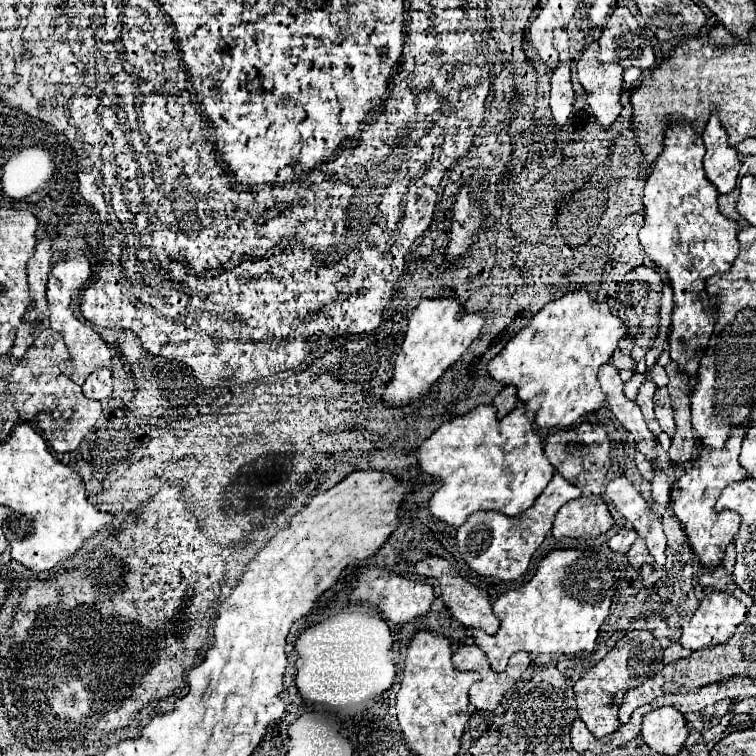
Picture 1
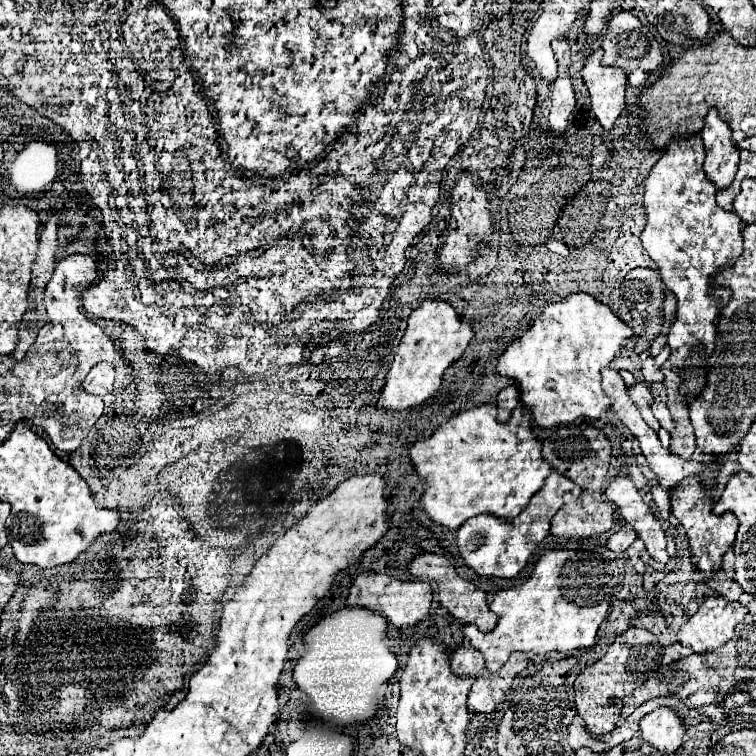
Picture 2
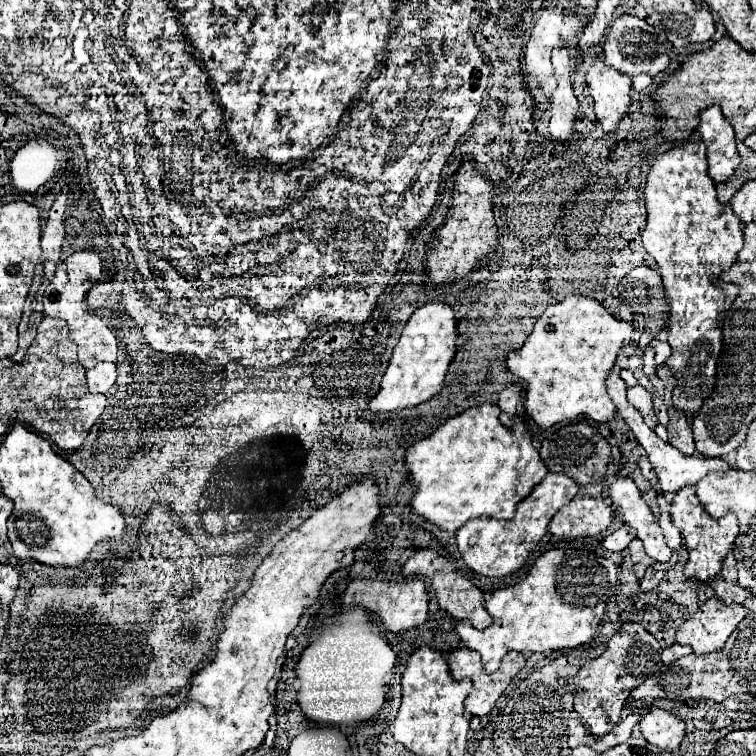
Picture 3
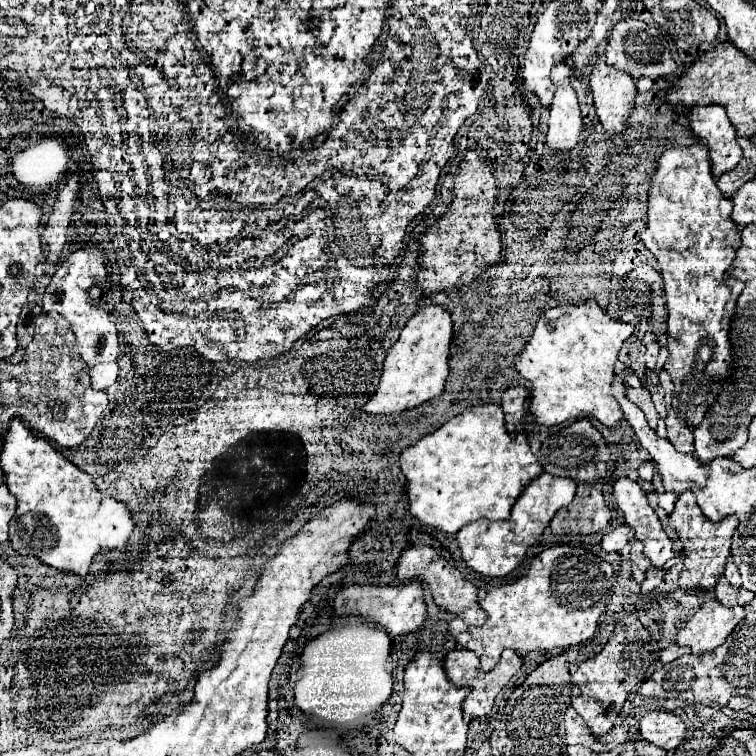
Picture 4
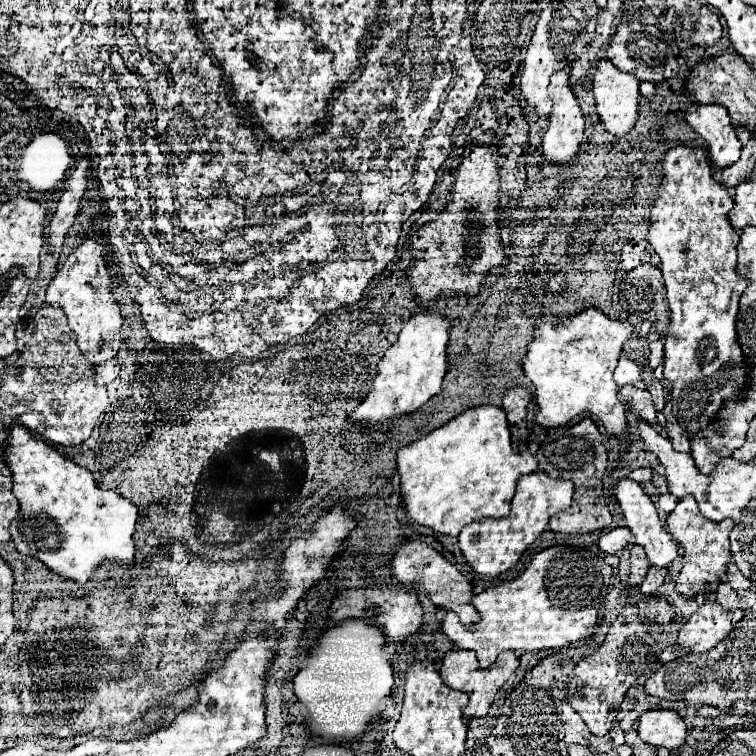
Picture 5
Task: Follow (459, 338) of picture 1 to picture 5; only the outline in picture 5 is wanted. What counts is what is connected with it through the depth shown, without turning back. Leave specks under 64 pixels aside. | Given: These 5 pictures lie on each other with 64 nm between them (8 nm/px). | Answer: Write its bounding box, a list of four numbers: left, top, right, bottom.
[350,312,450,422]

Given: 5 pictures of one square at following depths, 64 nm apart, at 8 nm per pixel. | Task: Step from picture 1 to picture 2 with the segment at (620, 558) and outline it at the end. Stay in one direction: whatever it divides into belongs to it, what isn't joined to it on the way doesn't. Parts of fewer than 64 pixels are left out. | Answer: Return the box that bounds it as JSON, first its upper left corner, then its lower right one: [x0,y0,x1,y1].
[464,546,628,672]

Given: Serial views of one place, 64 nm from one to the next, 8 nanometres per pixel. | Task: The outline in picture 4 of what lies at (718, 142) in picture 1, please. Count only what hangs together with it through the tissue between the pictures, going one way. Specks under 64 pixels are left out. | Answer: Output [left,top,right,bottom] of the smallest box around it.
[690,106,742,176]

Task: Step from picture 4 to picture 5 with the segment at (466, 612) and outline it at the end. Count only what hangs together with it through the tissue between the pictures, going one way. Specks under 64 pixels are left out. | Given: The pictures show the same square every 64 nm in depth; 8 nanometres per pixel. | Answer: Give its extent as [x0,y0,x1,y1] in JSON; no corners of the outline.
[392,542,480,624]

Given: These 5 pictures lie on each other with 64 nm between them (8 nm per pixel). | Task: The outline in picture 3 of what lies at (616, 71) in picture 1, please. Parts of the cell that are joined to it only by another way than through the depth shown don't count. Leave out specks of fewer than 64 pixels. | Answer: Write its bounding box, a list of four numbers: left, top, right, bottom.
[586,56,630,132]

